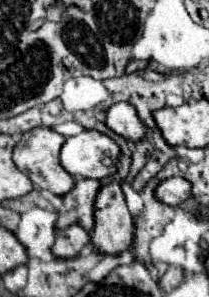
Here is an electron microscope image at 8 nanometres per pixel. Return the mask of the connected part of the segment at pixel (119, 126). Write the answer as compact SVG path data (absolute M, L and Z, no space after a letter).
M115 103L111 109L107 109L107 127L113 129L117 135L125 137L127 141L143 141L147 127L139 119L137 109L131 103Z

